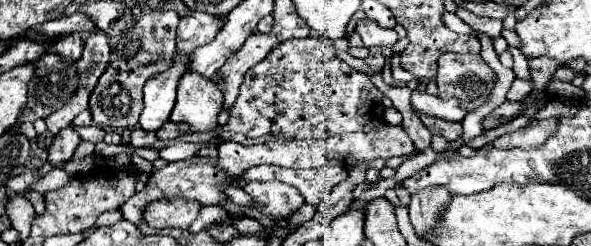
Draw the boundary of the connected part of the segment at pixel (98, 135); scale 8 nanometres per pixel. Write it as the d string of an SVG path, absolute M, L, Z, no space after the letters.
M92 124L92 126L86 126L86 128L74 126L74 130L80 134L82 140L88 140L88 142L92 142L92 144L102 142L102 140L104 140L104 134L106 134L104 128L98 128L98 126L94 126L94 124Z

